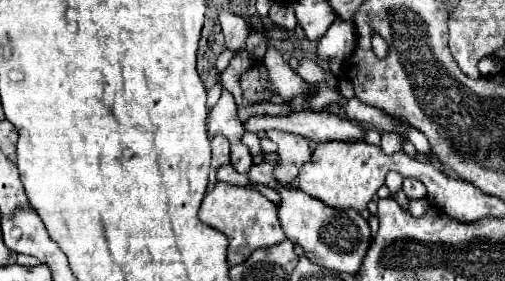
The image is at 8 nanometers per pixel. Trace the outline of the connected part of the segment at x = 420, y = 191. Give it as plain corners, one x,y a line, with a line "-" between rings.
404,179
402,191
406,193
408,199
426,199
426,187
418,179

